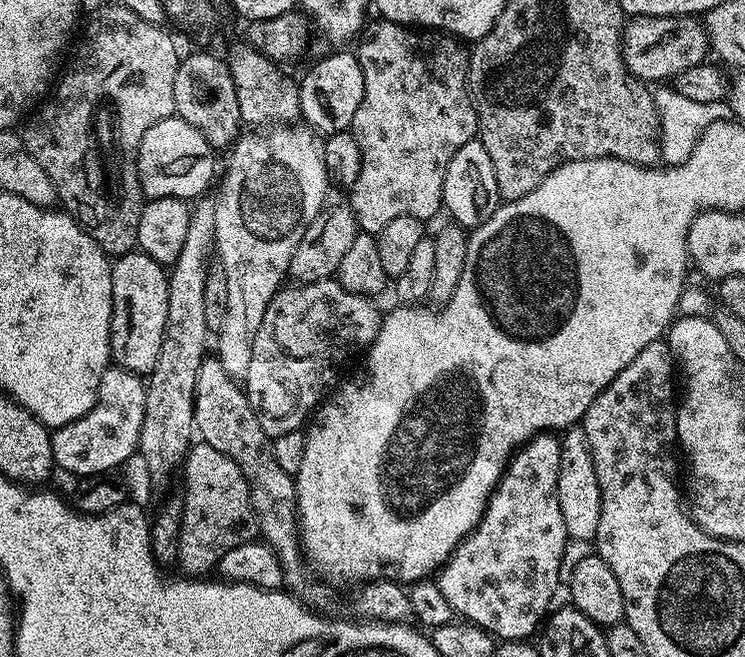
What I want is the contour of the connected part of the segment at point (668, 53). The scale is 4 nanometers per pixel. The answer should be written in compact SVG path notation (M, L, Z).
M633 16L625 23L622 47L626 66L645 82L671 82L682 70L705 63L710 52L708 32L696 16Z

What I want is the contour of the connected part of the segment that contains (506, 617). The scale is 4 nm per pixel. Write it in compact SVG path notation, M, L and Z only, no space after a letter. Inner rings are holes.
M550 432L533 436L524 447L516 449L492 491L492 497L484 508L484 517L439 569L438 585L453 613L469 624L484 628L497 641L527 641L531 637L528 635L532 631L535 633L549 615L556 588L561 587L559 567L564 564L564 547L569 539L556 497L559 461L560 436Z

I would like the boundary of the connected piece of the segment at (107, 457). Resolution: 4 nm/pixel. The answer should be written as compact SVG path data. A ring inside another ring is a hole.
M110 366L102 374L102 382L98 382L98 394L96 395L96 401L94 406L86 414L82 414L82 418L78 418L74 422L69 424L63 424L61 428L55 429L52 432L52 463L57 469L60 468L64 472L69 472L70 475L76 476L75 478L83 478L86 476L97 476L103 472L110 472L119 469L119 464L124 464L133 455L137 455L138 449L140 447L140 435L142 434L142 418L146 414L146 384L143 379L137 373L126 370L125 368L118 368L115 366Z

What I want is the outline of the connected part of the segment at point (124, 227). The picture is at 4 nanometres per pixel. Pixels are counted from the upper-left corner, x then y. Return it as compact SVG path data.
M108 2L85 26L84 41L72 65L65 72L63 69L50 99L22 128L26 150L30 150L34 162L50 174L50 182L54 182L56 198L63 211L85 228L100 249L112 258L124 256L137 247L138 218L146 203L136 165L142 134L146 134L154 122L162 122L176 110L174 74L182 56L176 53L176 44L166 29L146 22L146 18L138 18L138 14L126 10L126 6Z

